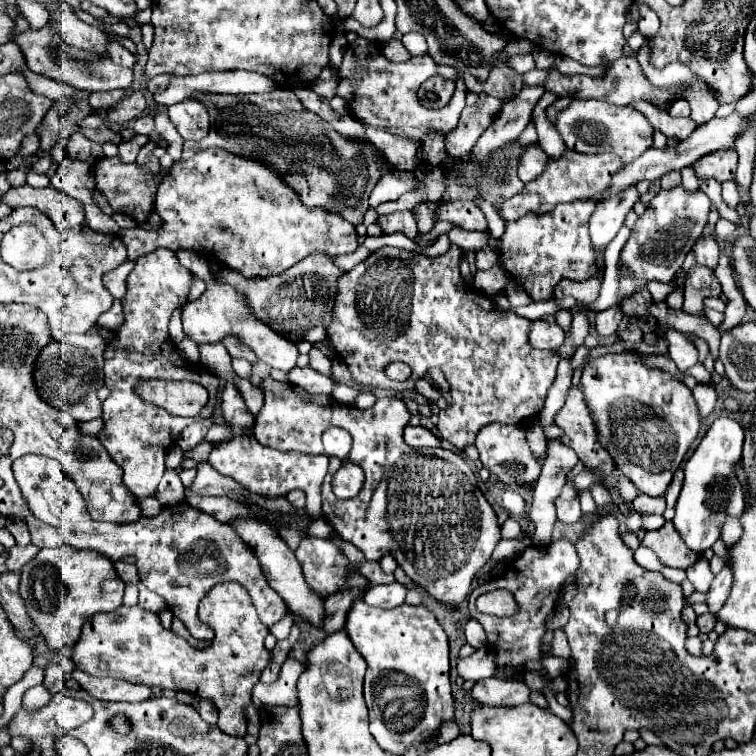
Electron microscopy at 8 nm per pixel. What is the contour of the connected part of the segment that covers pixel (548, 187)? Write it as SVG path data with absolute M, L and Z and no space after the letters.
M567 150L559 160L549 160L545 172L537 180L525 184L525 188L517 196L505 200L503 206L497 210L497 214L503 220L511 222L531 210L545 214L545 212L553 210L557 204L573 202L577 198L599 196L605 188L609 188L611 176L621 166L623 166L623 162L619 162L619 158L615 158L615 154L579 154L575 150Z

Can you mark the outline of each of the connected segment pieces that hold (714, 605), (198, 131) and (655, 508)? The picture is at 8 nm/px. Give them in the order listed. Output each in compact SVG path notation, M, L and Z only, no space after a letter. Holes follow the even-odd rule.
M725 564L725 568L715 576L709 592L707 592L707 604L709 604L709 612L717 614L723 608L723 602L727 600L727 594L731 592L731 584L733 584L733 574L731 574L731 566ZM729 580L729 586L727 582Z
M195 100L173 104L169 108L169 118L185 140L199 142L199 138L206 136L209 132L208 110Z
M637 494L637 498L633 500L633 510L639 514L663 514L665 498L651 498L647 494Z

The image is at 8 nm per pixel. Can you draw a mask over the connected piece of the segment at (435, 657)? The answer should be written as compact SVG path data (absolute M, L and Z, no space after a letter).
M361 596L359 600L353 602L347 614L345 632L353 646L357 648L357 652L369 664L369 678L365 678L365 702L369 708L369 730L377 744L391 754L403 754L403 750L411 746L421 748L423 744L437 738L443 722L455 718L455 700L451 692L449 674L449 641L437 618L425 606L403 604L393 610L383 610L367 606Z

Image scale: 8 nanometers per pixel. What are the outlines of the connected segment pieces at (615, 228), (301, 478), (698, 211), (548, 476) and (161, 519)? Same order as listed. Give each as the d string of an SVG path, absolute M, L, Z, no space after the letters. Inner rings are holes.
M633 186L625 192L621 192L619 196L597 204L597 210L591 214L591 220L589 220L591 244L593 244L595 252L605 252L607 244L617 236L627 212L633 208L633 204L637 200L639 200L639 194Z
M227 382L223 388L221 412L223 412L223 424L231 430L231 436L227 440L213 444L213 450L209 454L209 464L217 472L233 478L251 494L259 494L261 498L281 498L281 496L285 498L295 488L297 490L321 488L321 482L327 474L329 458L325 454L313 456L313 454L303 454L303 452L279 452L267 446L261 446L253 436L255 416L247 410L239 390L231 382Z
M675 186L673 190L659 190L657 196L649 202L649 208L643 216L639 216L637 224L631 230L627 244L621 250L621 262L633 270L633 276L623 274L619 280L619 304L629 300L649 282L669 282L675 272L681 268L687 252L691 250L697 236L701 236L707 214L711 210L711 202L705 192L695 190L687 192L683 186ZM637 258L641 258L641 268Z
M549 440L549 454L543 464L541 476L535 484L535 496L533 496L533 506L531 506L531 520L535 522L535 532L533 532L533 544L549 544L551 542L551 532L553 524L557 522L557 512L555 512L555 500L561 494L561 488L565 484L567 474L575 468L577 464L577 454L563 446L557 440Z
M29 454L13 462L13 474L33 516L59 528L65 544L77 550L97 550L113 562L125 556L135 556L141 582L165 600L169 610L187 626L193 638L213 640L213 630L197 618L197 606L211 586L225 580L235 580L249 590L265 626L271 628L287 614L287 604L263 578L255 554L235 536L235 530L231 530L229 524L221 524L209 514L183 504L163 506L157 516L143 516L139 522L97 522L89 516L83 496L75 482L67 478L67 472L59 462L47 456Z

